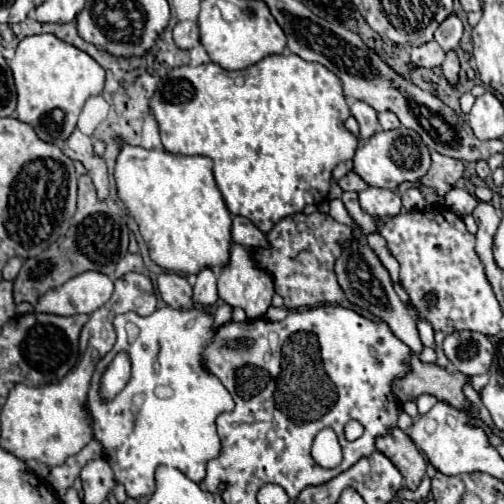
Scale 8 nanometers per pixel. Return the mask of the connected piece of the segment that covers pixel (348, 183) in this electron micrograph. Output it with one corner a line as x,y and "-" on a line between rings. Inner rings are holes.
350,171
346,176
338,181
339,186
343,191
360,192
368,188
368,185
353,171

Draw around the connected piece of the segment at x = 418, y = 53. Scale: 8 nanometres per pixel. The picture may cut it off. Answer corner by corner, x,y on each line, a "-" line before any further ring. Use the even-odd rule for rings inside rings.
431,40
431,42
425,42
425,44
417,46
417,48
413,48
411,50
411,58
413,58
415,66
437,68
445,60
445,52
443,52
443,48
435,40

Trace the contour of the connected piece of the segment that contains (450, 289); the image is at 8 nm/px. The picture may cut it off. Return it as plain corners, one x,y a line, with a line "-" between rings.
447,206
401,212
383,224
379,228
379,234
387,240
387,246
393,254
393,258
401,266
399,282
401,282
403,290
409,294
409,302
417,310
419,318
427,320
433,326
433,330
441,330
445,334
451,334
453,330
457,330
457,332
475,330
475,332
483,332
487,336
493,336
501,330
499,328
501,306
485,276
483,262
479,260
479,256
475,252
475,236
469,234
461,216
453,214

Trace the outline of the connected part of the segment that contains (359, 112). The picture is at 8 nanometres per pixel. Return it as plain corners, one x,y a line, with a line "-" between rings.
353,102
351,104
351,114
357,118
359,122
359,138
367,140
371,138
377,130
379,130
379,120
377,120
377,112
367,104
367,102

